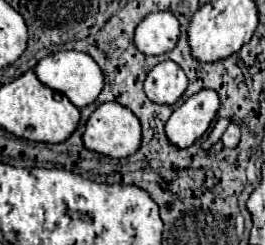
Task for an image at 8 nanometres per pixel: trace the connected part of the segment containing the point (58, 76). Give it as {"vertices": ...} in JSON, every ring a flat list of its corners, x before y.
{"vertices":[[59,51,59,53,53,53,53,55,47,55,45,59,41,59,35,67,35,73,39,77,41,83,45,83,47,87,51,87,53,91,59,91,63,95,69,97,69,101,75,105,75,107,85,107,85,105,91,105,97,95,101,93,105,81,103,81,103,71,101,67,93,61,91,55,87,53,81,53,81,51]]}

